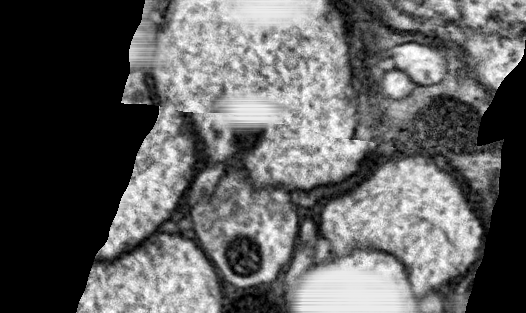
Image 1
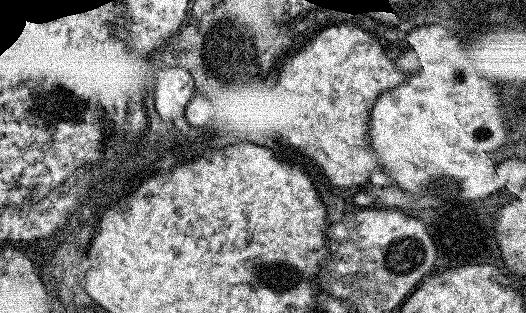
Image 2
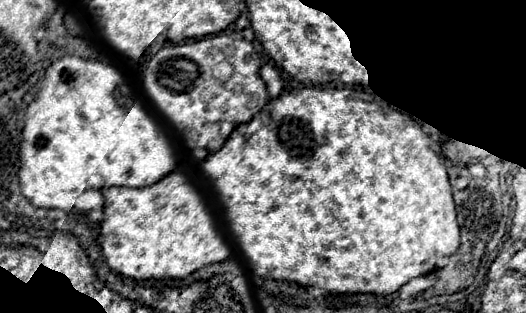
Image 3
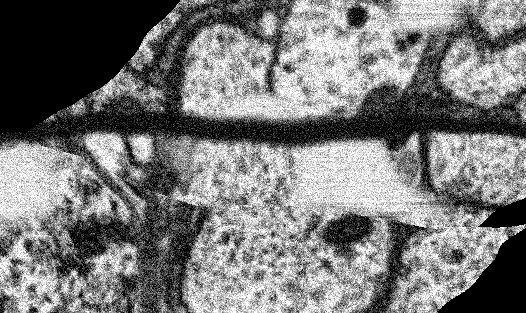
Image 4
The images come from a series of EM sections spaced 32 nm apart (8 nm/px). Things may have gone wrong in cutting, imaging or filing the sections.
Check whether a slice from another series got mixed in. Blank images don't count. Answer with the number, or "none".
none

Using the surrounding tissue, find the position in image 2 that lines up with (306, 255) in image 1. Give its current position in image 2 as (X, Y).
(392, 194)

